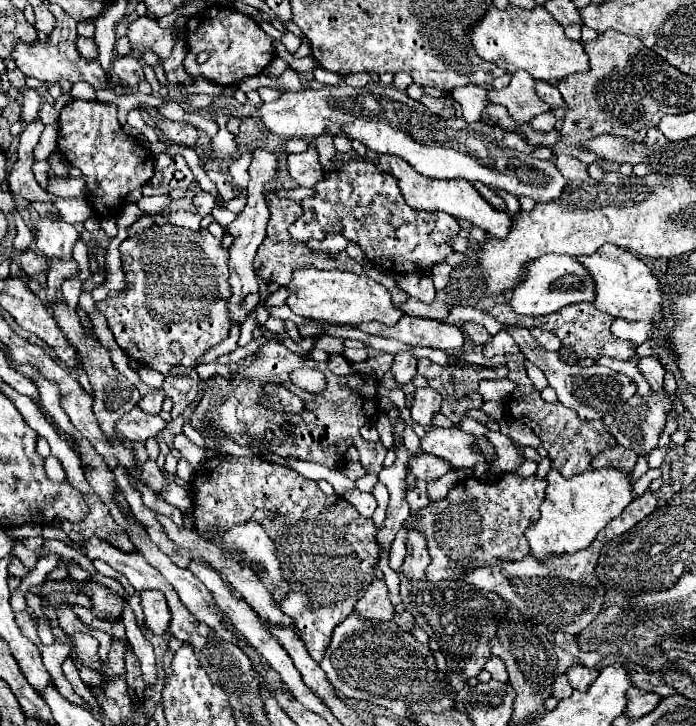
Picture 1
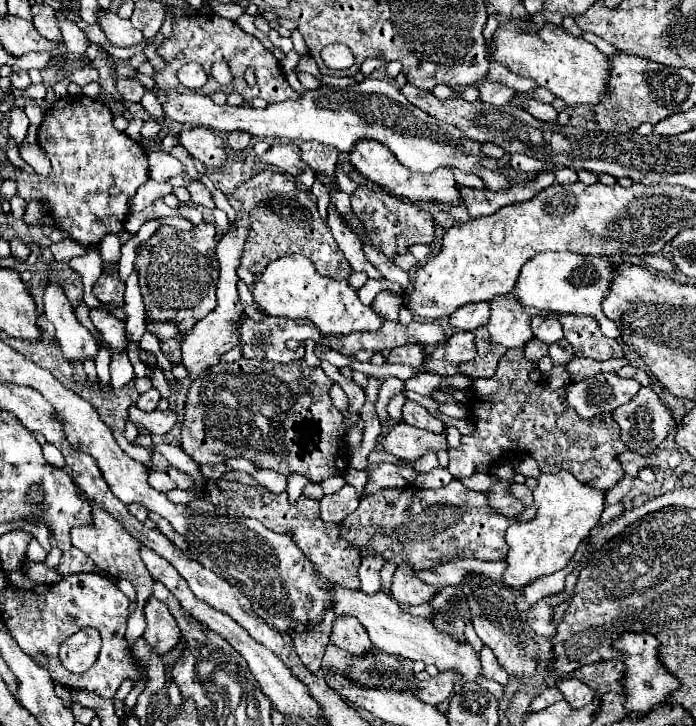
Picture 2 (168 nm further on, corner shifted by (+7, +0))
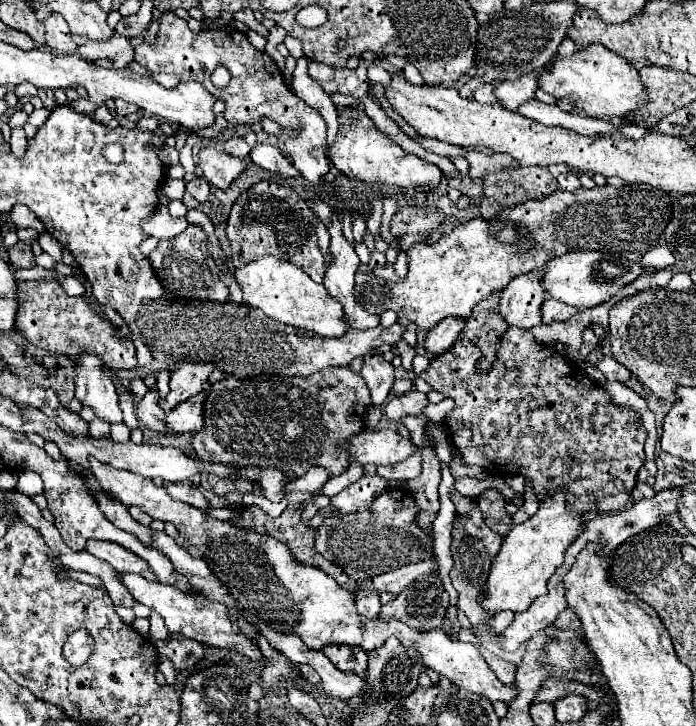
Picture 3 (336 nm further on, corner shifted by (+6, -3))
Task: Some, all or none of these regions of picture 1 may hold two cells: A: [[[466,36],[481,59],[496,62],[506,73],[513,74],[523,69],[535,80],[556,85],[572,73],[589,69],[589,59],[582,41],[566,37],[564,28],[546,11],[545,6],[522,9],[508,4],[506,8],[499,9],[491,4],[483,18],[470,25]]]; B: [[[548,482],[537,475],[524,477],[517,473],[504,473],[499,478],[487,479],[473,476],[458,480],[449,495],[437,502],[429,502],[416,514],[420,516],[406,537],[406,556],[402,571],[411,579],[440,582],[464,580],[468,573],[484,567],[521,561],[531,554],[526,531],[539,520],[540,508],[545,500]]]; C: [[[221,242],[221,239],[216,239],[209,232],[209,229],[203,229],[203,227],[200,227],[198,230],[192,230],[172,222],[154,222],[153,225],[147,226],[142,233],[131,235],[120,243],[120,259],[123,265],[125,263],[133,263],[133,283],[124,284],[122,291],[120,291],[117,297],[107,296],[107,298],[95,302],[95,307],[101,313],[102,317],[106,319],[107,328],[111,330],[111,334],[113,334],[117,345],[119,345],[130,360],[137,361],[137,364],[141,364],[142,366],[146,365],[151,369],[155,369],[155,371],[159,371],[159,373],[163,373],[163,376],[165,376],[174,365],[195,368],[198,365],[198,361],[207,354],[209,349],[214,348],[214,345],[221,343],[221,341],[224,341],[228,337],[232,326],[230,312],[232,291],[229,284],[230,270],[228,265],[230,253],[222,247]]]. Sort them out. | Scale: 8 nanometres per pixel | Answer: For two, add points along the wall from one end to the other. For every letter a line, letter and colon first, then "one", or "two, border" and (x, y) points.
A: one
B: two, border (413, 528), (417, 528), (424, 535), (427, 543), (429, 564), (425, 568), (424, 579)
C: one

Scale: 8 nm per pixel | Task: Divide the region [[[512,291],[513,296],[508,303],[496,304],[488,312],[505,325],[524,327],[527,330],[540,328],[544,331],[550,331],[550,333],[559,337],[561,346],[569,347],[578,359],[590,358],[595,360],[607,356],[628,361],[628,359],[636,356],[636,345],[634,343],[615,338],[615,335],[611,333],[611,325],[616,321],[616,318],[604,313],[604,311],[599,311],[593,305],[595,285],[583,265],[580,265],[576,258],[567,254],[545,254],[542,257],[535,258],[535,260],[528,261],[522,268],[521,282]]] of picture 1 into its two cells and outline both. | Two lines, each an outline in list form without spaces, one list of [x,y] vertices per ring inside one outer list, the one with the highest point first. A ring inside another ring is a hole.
[[[545,254],[528,261],[522,268],[521,282],[512,291],[513,296],[508,304],[512,312],[524,317],[550,316],[571,303],[595,299],[595,285],[592,278],[576,258],[567,254]]]
[[[592,301],[571,303],[571,305],[563,307],[563,309],[560,309],[558,312],[544,317],[519,316],[518,313],[512,312],[511,306],[506,302],[496,304],[488,313],[497,318],[498,321],[505,323],[505,325],[524,327],[527,330],[530,330],[531,328],[540,328],[544,331],[554,333],[556,337],[559,337],[561,346],[569,347],[578,359],[590,358],[595,360],[607,356],[618,360],[628,361],[628,359],[636,356],[636,345],[634,343],[615,338],[615,335],[611,333],[611,325],[616,321],[616,318],[604,313],[604,311],[596,309]]]

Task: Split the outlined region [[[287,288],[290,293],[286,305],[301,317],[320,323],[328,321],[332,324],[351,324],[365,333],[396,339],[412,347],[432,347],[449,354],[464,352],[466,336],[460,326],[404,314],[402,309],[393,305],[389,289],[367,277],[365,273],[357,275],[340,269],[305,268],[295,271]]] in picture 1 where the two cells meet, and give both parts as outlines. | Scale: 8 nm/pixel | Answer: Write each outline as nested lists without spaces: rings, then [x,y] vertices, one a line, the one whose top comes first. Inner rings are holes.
[[[305,268],[295,271],[287,288],[290,293],[286,305],[291,311],[320,323],[328,321],[332,324],[356,326],[361,322],[379,321],[394,326],[404,315],[402,309],[393,305],[389,289],[365,273],[357,275],[340,269]]]
[[[406,314],[394,326],[370,321],[361,322],[356,327],[374,336],[396,339],[412,347],[441,349],[449,354],[462,354],[466,342],[466,336],[457,324]]]

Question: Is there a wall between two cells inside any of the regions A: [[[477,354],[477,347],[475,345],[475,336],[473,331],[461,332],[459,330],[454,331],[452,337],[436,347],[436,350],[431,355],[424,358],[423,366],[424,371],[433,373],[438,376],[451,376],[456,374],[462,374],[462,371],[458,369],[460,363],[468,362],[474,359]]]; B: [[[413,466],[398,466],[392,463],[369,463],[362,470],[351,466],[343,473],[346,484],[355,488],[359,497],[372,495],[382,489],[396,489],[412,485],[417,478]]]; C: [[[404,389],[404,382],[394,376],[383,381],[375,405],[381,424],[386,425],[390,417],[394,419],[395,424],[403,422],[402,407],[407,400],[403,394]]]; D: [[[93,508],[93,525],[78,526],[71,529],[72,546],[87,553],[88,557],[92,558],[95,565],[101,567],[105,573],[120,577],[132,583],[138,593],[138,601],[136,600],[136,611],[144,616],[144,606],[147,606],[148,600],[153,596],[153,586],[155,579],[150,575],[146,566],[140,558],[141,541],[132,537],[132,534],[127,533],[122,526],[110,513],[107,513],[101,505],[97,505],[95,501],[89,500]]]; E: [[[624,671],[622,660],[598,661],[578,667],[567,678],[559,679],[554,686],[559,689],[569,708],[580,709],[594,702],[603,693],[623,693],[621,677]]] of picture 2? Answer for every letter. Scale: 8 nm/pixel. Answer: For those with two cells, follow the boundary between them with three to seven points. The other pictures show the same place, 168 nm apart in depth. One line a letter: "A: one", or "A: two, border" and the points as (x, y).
A: one
B: two, border (364, 468), (368, 473), (367, 481), (363, 487), (362, 493), (364, 495)
C: two, border (402, 392), (396, 392), (389, 399), (386, 405), (389, 417)
D: one
E: two, border (567, 678), (570, 676), (578, 678), (597, 695)

